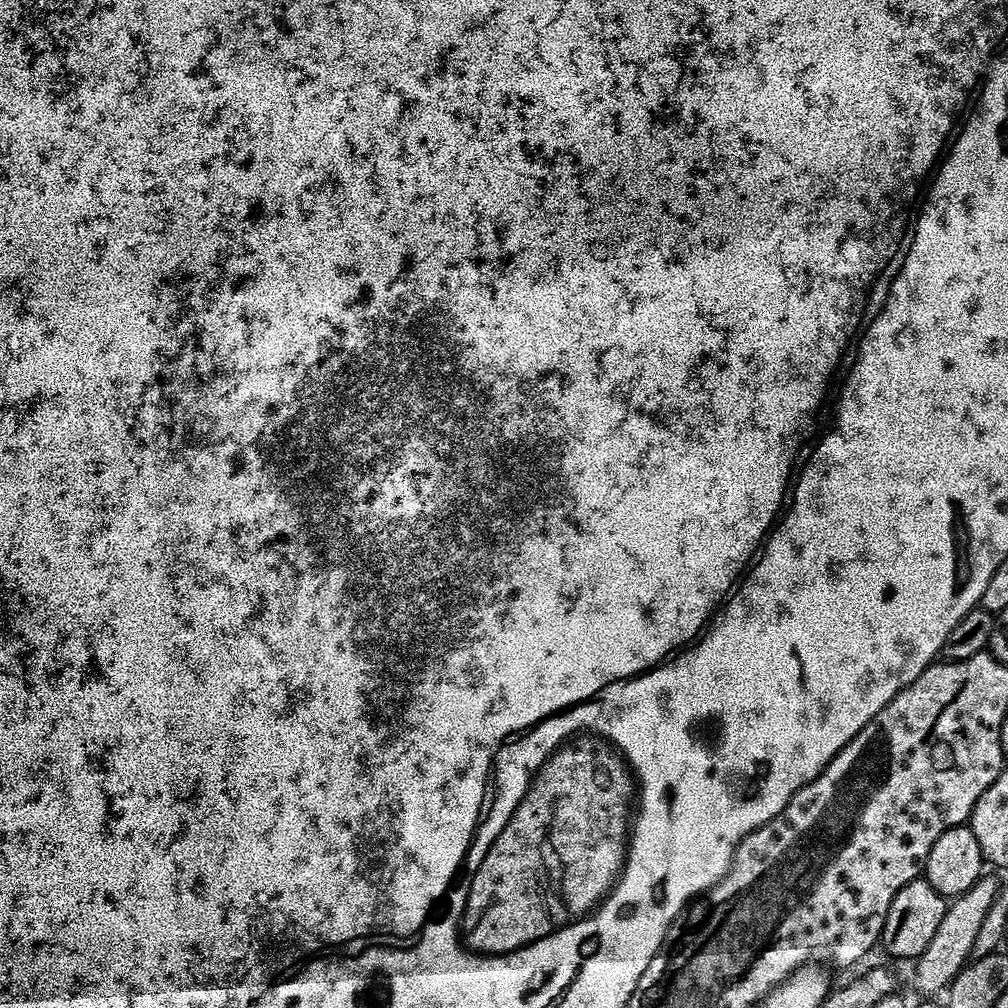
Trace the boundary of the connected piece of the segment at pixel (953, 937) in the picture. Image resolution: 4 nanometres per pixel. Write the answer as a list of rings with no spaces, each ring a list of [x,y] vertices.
[[[991,874],[985,875],[965,896],[957,896],[951,901],[946,918],[942,918],[942,926],[938,926],[938,934],[934,934],[934,942],[920,955],[916,968],[916,984],[932,996],[935,992],[943,993],[951,988],[956,975],[972,960],[974,942],[982,931],[982,922],[986,922],[986,914],[990,914],[990,906],[994,906],[996,895],[1000,892],[1001,881],[995,880]]]

